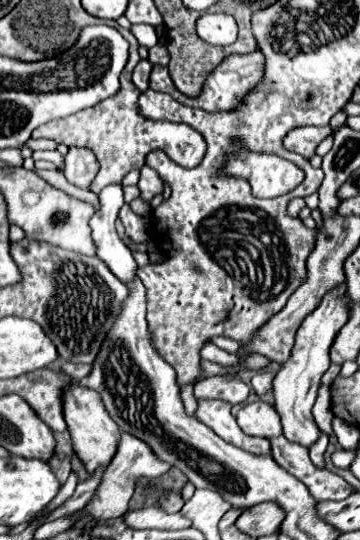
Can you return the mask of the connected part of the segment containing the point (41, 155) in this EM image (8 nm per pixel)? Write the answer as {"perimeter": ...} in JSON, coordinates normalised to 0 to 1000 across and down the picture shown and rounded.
{"perimeter":[[[158,278],[97,280],[89,285],[89,293],[92,296],[136,296],[136,300],[153,304],[158,315],[175,311],[175,289],[169,289]]]}

